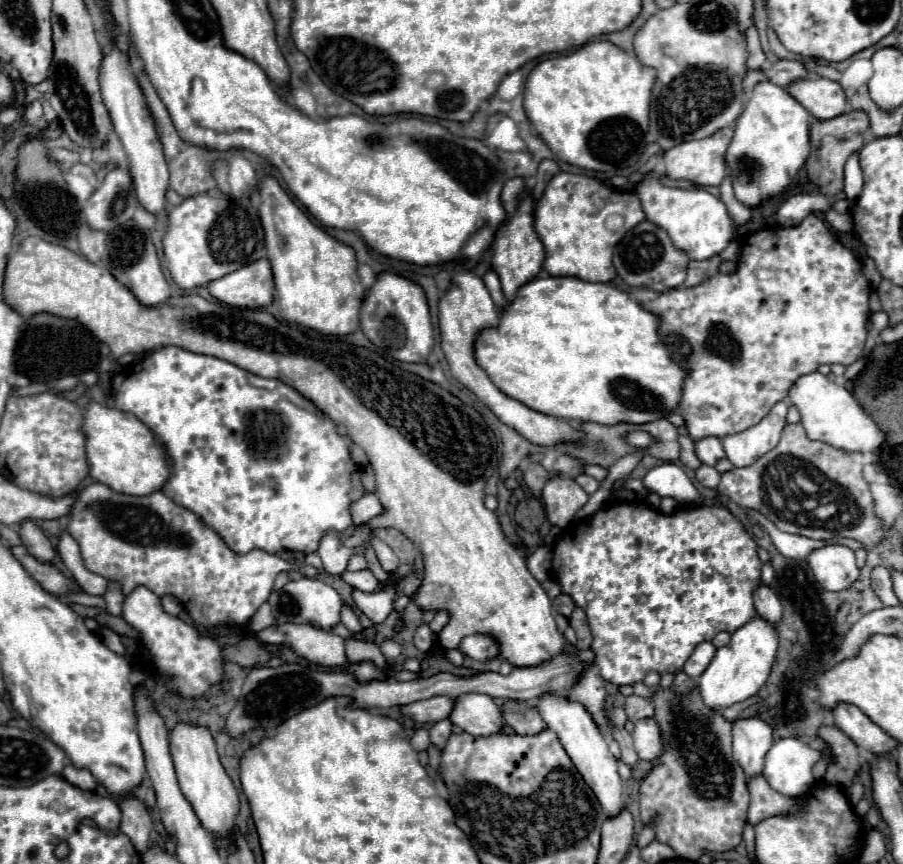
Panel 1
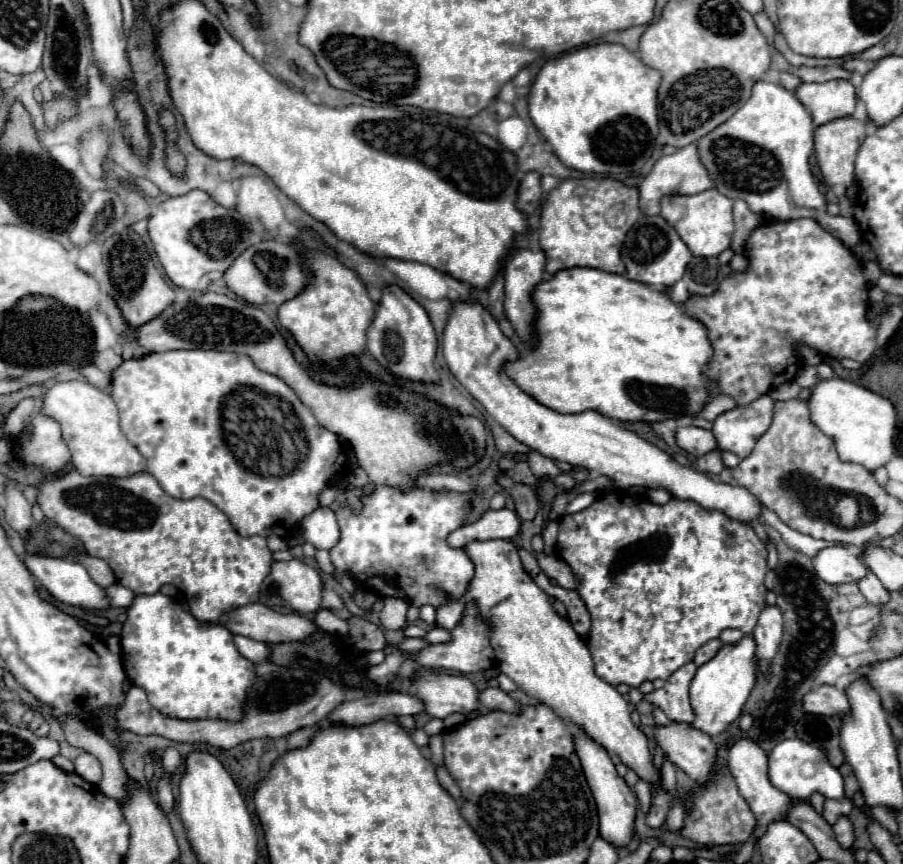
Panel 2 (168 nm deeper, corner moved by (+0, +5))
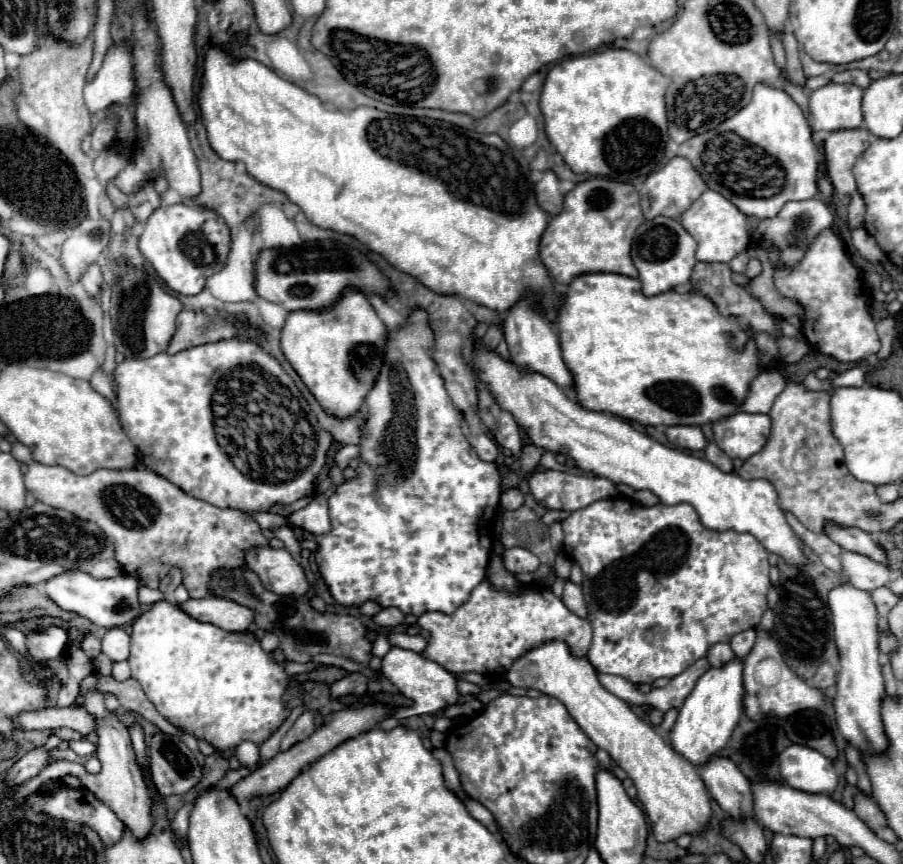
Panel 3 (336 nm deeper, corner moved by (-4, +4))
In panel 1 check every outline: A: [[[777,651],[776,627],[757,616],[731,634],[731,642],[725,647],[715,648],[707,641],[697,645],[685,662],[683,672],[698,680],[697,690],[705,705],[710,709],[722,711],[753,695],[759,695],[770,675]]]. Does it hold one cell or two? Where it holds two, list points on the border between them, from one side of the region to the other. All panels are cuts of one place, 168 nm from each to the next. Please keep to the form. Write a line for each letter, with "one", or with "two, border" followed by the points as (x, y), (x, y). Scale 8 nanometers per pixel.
A: two, border (716, 648), (712, 659), (698, 676), (698, 679)

